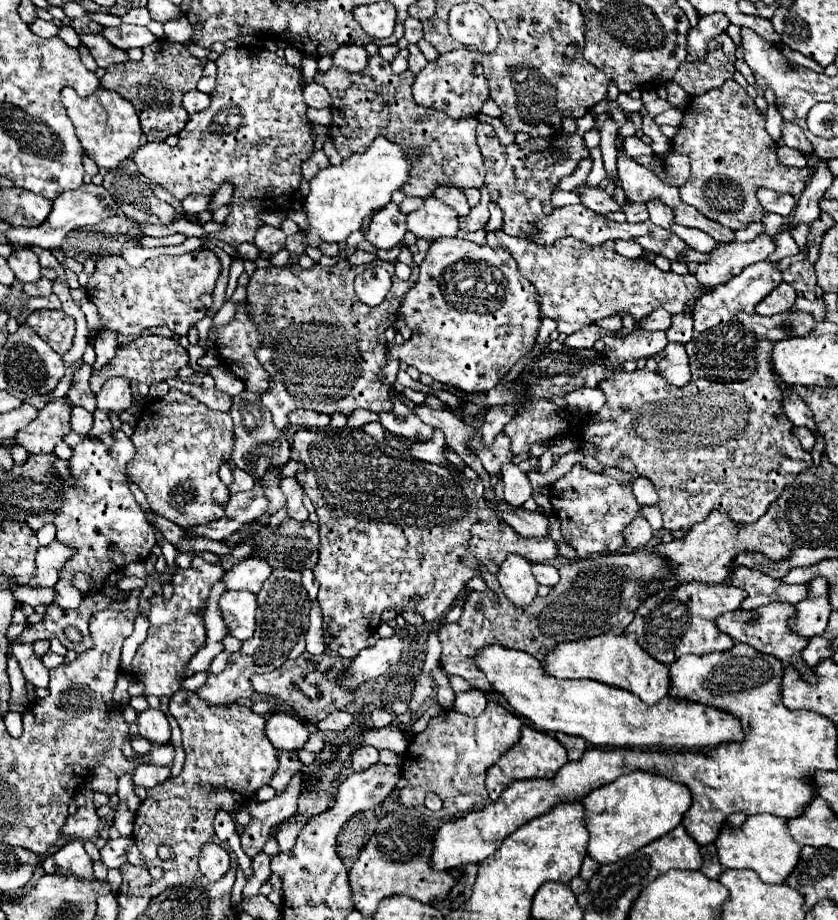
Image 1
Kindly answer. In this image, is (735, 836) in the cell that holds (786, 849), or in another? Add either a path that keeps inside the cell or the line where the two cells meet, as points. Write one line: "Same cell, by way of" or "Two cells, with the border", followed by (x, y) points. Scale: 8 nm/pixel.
Same cell, by way of (758, 843)

